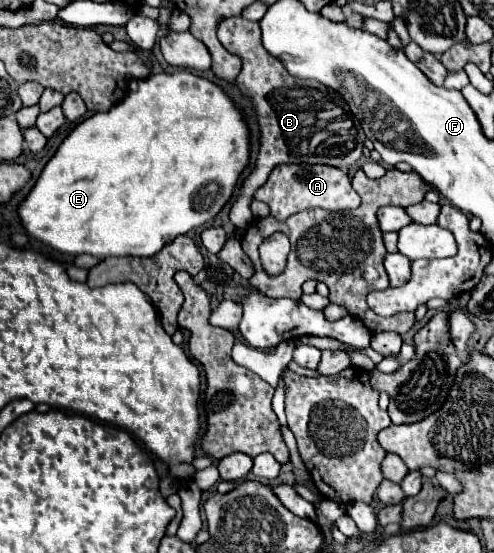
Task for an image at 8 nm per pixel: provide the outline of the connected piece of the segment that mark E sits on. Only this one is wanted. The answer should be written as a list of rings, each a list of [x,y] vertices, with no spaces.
[[[180,70],[174,74],[166,74],[166,72],[150,74],[148,78],[138,80],[138,90],[130,92],[112,110],[98,112],[98,114],[86,118],[66,136],[66,140],[60,144],[54,158],[42,170],[36,186],[28,194],[28,198],[20,204],[18,214],[20,214],[20,220],[22,220],[24,228],[28,230],[28,234],[32,234],[34,238],[38,238],[38,240],[42,240],[42,242],[50,244],[52,248],[66,252],[66,254],[74,254],[74,256],[92,254],[100,260],[104,260],[108,256],[154,256],[168,242],[172,242],[176,236],[186,234],[188,230],[206,224],[224,208],[224,204],[234,194],[238,178],[244,172],[244,168],[248,166],[248,160],[250,160],[248,124],[244,120],[244,114],[238,110],[238,106],[232,102],[232,98],[218,84],[214,84],[202,76],[196,76],[192,72],[186,72],[186,70]]]

